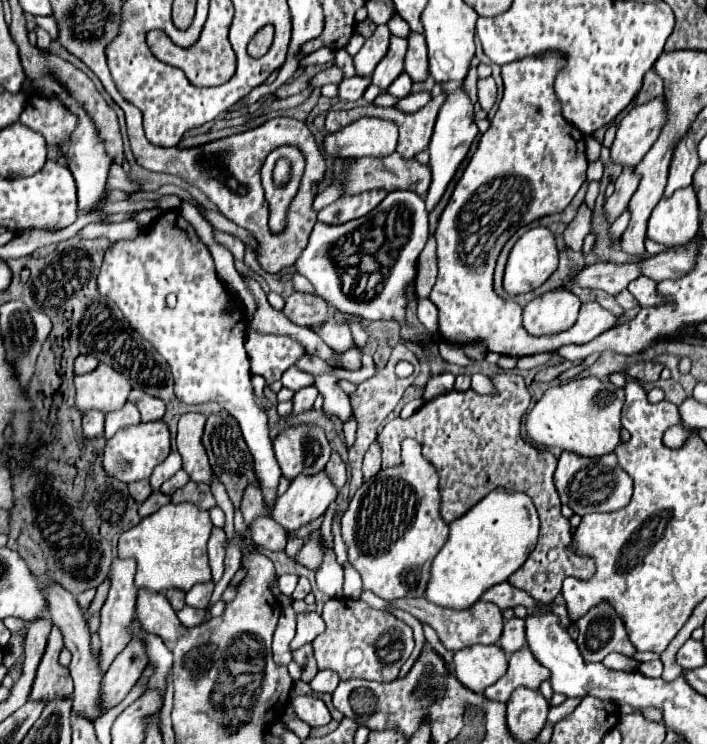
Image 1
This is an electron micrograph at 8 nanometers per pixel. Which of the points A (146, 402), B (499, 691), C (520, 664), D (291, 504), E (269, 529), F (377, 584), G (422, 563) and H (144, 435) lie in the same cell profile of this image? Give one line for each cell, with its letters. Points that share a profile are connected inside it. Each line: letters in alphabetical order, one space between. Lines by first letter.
A
B C
D
E
F G
H

